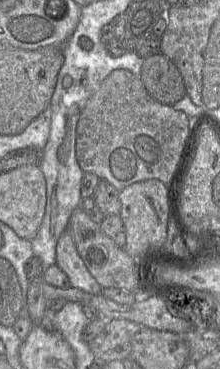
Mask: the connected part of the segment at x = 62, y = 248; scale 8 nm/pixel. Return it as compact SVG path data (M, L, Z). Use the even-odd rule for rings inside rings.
M68 227L60 235L56 244L56 265L67 275L72 287L93 295L102 294L103 288L79 256Z

